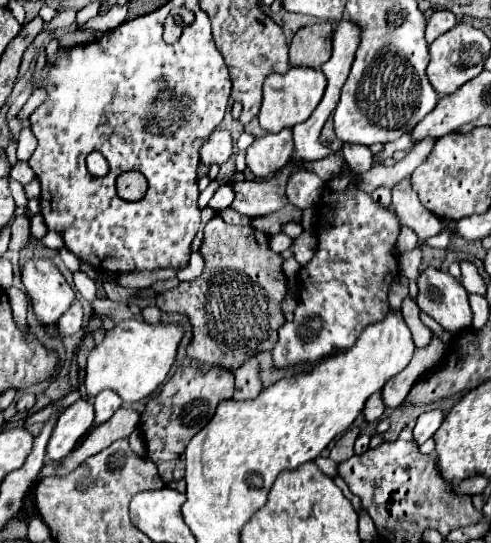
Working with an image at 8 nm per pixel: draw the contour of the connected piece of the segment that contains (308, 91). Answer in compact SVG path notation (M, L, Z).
M292 67L286 75L272 73L264 81L264 99L262 109L258 113L260 127L268 133L278 133L284 127L294 127L296 123L306 121L306 117L316 109L326 91L326 77L322 71L308 67Z

